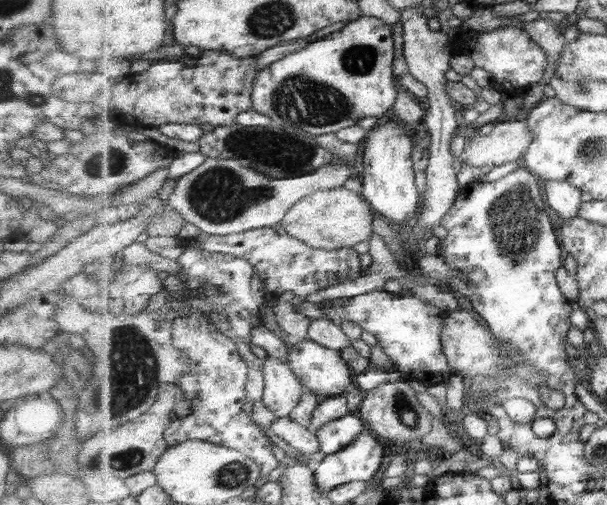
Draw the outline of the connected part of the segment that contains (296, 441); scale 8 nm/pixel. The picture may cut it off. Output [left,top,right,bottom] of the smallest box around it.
[270,417,321,455]

